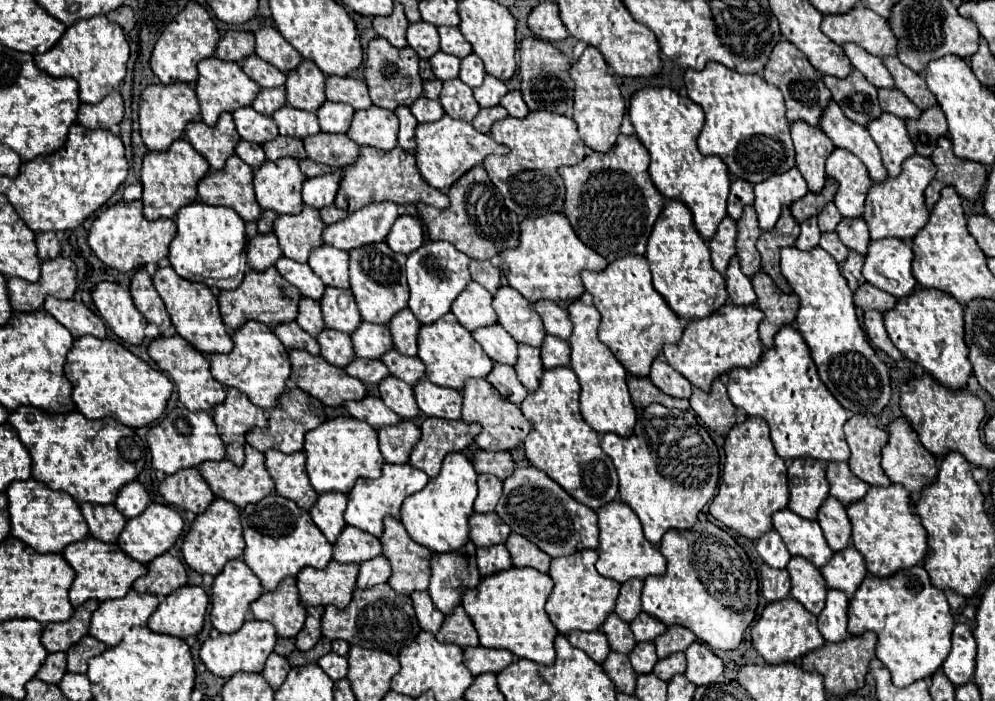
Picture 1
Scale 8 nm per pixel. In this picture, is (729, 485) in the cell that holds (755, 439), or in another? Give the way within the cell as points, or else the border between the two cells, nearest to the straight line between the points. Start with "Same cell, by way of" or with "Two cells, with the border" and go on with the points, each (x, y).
Same cell, by way of (740, 461), (736, 478)

